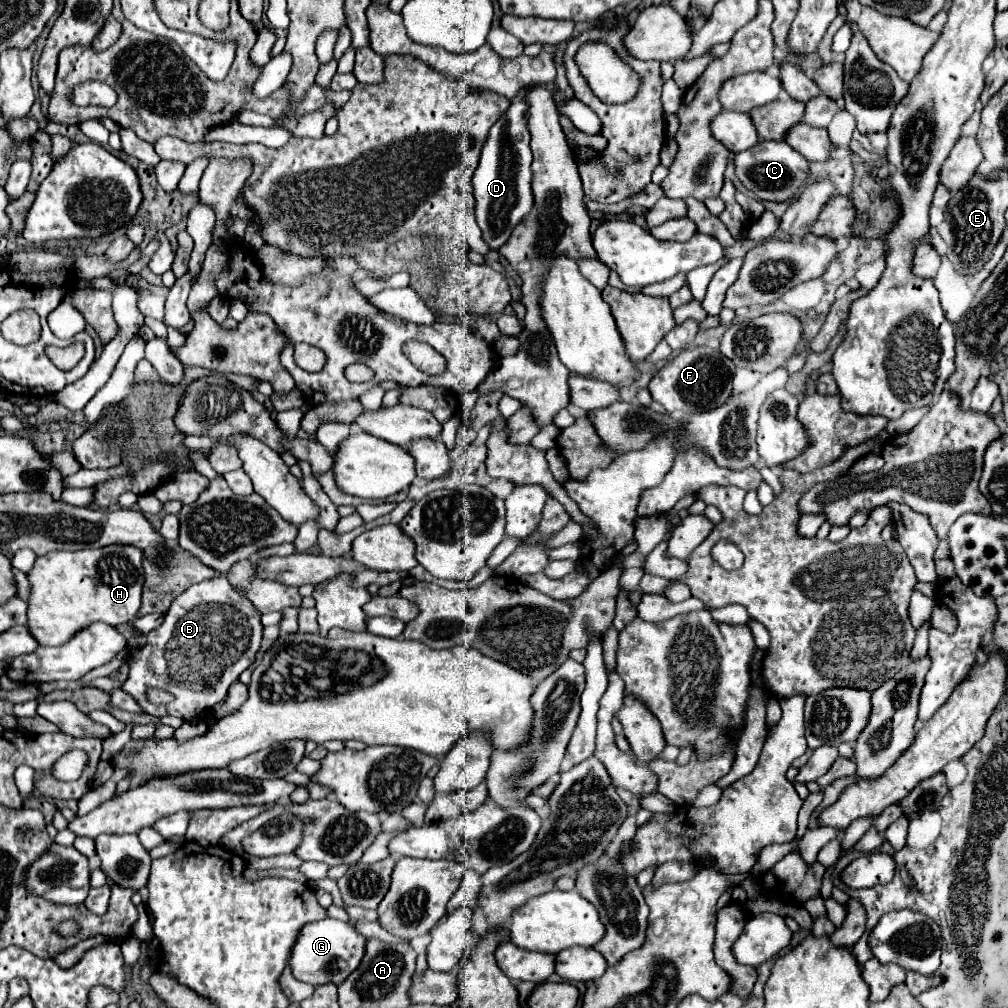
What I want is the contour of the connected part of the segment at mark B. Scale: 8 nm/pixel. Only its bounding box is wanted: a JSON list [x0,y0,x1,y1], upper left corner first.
[118,576,262,720]

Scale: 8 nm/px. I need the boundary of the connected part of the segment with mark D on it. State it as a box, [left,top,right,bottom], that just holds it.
[474,88,532,250]

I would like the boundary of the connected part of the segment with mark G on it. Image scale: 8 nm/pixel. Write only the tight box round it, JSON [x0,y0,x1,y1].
[290,918,366,986]

